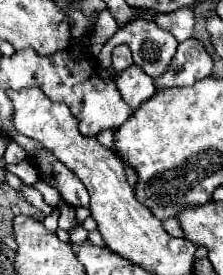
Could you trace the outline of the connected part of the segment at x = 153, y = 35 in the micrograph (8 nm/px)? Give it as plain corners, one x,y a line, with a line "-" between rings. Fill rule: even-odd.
133,20
119,28
103,46
97,56
101,68
111,66
111,54
118,44
129,44
135,66
141,66
141,70
145,70
145,74
149,74
153,80
161,78
161,74
169,70
169,62
173,60
177,48
175,38
161,30
155,22

